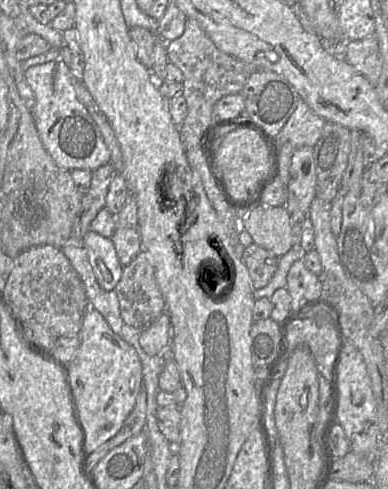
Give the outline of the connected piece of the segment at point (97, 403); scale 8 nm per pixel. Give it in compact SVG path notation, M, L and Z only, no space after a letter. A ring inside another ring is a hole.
M95 308L85 312L79 336L80 346L74 359L65 365L67 366L65 374L69 378L72 395L76 400L79 416L85 429L86 449L93 453L119 432L134 408L138 394L142 389L142 364L135 348L117 335L103 315Z

